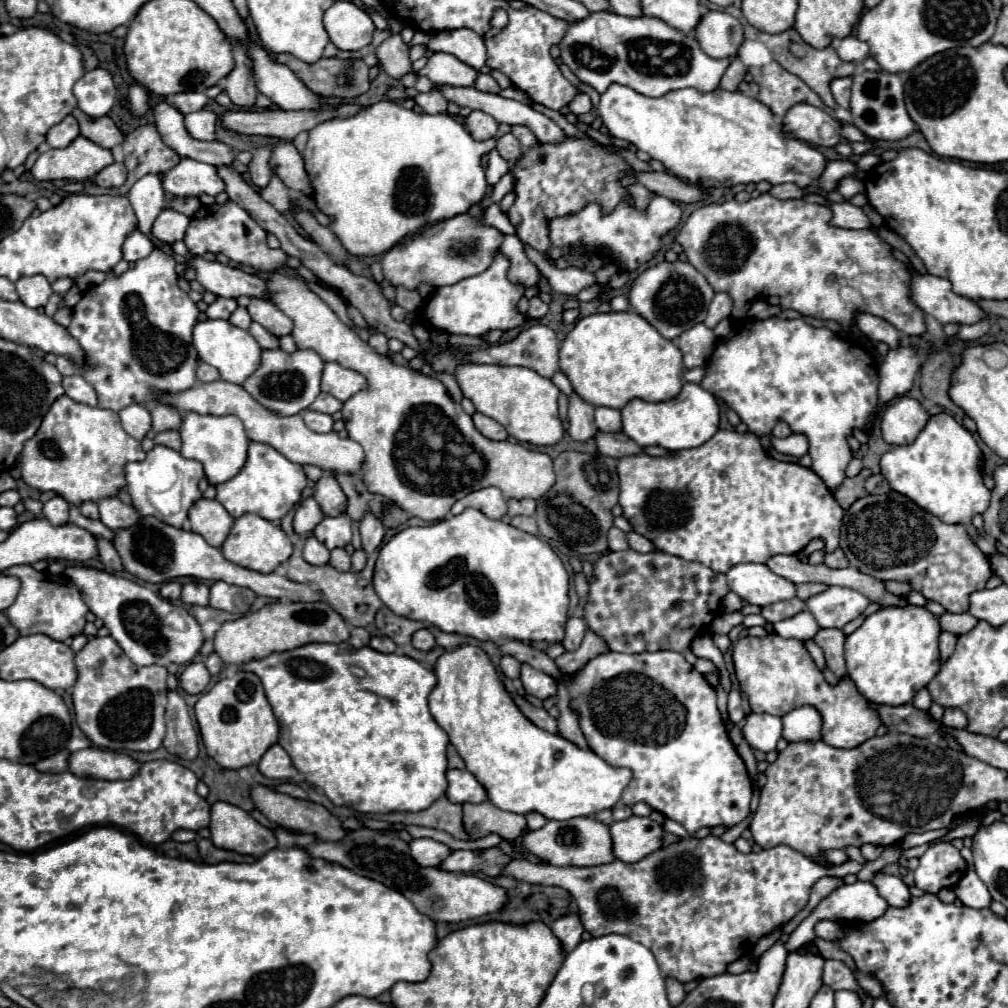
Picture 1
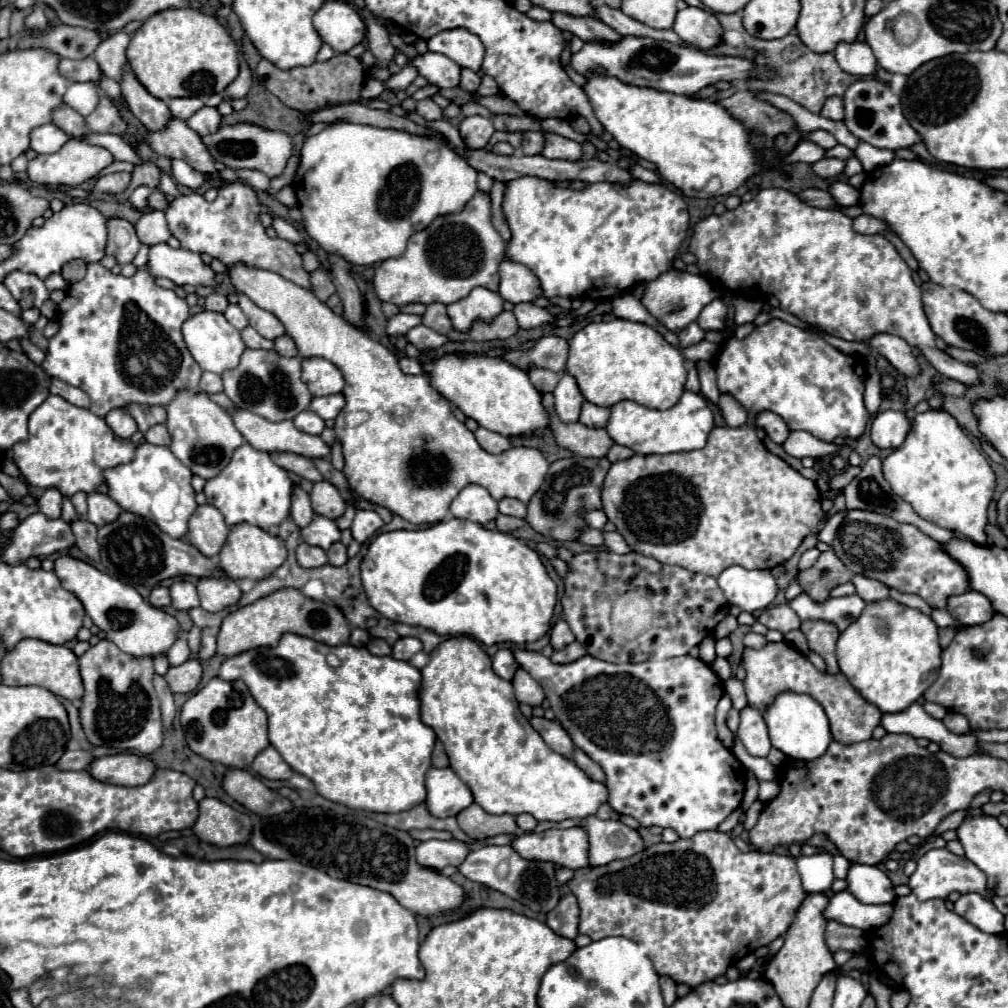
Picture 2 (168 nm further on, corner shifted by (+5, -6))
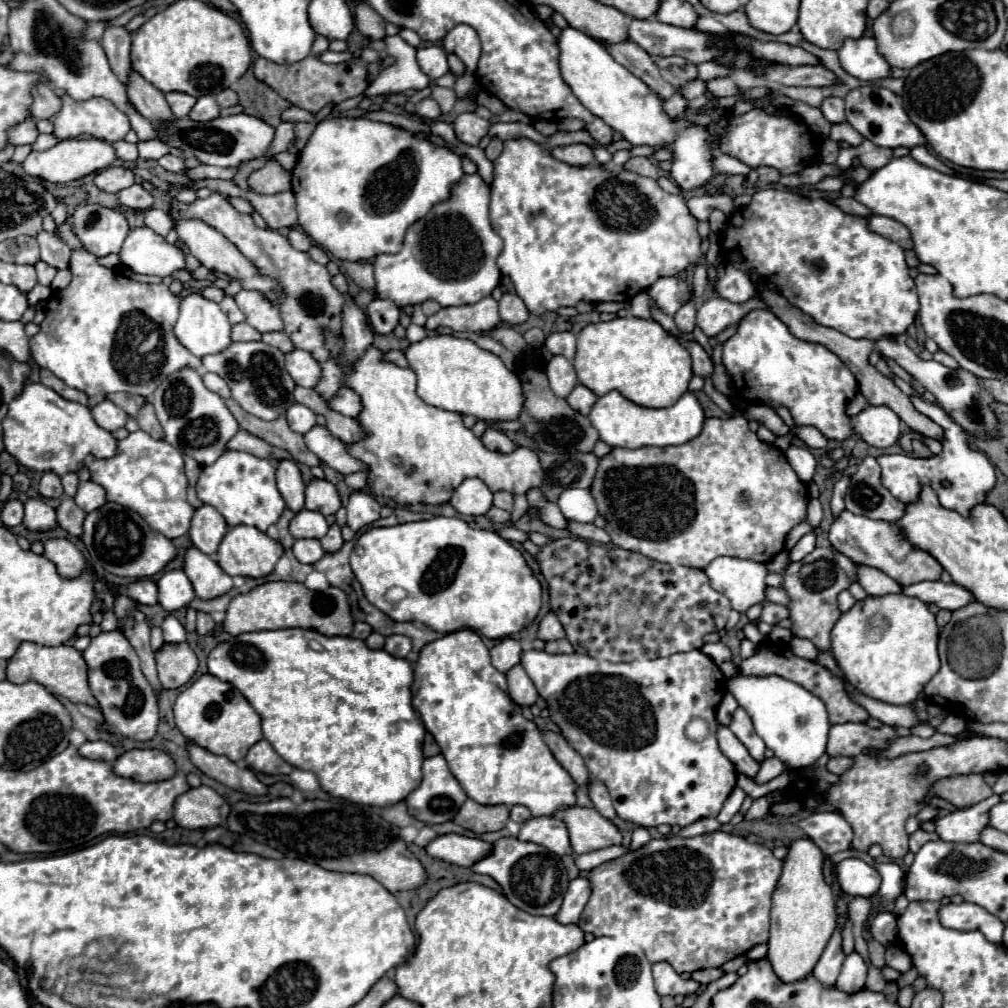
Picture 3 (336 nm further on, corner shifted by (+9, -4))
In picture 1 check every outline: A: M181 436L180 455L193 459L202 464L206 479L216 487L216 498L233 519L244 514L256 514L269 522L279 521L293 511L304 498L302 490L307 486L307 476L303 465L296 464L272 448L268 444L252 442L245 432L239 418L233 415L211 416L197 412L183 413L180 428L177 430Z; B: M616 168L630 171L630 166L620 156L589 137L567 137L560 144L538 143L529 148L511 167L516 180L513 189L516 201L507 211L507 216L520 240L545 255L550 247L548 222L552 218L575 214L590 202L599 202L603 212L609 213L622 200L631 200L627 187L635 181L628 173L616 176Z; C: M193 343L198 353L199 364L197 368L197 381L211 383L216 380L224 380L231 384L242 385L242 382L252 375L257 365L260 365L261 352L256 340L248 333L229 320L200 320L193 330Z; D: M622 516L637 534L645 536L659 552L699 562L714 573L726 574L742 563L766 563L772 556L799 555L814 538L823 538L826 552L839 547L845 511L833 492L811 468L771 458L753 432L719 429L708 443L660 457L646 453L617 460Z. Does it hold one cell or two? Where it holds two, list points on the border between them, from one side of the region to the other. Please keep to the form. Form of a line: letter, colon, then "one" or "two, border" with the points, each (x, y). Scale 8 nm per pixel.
A: two, border (250, 440), (244, 463), (240, 469), (234, 475), (215, 486)
B: one
C: two, border (199, 361), (201, 360), (212, 365), (219, 373), (220, 379)
D: one

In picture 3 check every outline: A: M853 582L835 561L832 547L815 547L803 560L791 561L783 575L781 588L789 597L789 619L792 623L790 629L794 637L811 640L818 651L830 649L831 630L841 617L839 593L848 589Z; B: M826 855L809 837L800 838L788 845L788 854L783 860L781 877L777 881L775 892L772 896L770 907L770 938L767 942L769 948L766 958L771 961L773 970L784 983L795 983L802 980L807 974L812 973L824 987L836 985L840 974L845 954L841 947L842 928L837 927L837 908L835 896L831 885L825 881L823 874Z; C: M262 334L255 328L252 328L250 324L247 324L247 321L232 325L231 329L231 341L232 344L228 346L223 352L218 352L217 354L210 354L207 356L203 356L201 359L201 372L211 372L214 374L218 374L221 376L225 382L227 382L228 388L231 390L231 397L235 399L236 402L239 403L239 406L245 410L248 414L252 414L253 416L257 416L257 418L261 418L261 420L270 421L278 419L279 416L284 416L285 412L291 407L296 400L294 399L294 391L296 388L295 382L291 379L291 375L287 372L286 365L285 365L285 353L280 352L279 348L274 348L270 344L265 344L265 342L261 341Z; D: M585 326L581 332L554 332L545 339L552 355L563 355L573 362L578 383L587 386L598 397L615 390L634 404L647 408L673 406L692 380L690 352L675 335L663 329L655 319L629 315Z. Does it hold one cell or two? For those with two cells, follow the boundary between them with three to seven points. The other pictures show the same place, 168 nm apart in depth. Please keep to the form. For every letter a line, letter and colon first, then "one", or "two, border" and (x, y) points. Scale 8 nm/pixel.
A: one
B: two, border (836, 926), (812, 967), (812, 972)
C: two, border (260, 341), (246, 341), (232, 342)
D: two, border (577, 332), (575, 335), (576, 352), (572, 360)

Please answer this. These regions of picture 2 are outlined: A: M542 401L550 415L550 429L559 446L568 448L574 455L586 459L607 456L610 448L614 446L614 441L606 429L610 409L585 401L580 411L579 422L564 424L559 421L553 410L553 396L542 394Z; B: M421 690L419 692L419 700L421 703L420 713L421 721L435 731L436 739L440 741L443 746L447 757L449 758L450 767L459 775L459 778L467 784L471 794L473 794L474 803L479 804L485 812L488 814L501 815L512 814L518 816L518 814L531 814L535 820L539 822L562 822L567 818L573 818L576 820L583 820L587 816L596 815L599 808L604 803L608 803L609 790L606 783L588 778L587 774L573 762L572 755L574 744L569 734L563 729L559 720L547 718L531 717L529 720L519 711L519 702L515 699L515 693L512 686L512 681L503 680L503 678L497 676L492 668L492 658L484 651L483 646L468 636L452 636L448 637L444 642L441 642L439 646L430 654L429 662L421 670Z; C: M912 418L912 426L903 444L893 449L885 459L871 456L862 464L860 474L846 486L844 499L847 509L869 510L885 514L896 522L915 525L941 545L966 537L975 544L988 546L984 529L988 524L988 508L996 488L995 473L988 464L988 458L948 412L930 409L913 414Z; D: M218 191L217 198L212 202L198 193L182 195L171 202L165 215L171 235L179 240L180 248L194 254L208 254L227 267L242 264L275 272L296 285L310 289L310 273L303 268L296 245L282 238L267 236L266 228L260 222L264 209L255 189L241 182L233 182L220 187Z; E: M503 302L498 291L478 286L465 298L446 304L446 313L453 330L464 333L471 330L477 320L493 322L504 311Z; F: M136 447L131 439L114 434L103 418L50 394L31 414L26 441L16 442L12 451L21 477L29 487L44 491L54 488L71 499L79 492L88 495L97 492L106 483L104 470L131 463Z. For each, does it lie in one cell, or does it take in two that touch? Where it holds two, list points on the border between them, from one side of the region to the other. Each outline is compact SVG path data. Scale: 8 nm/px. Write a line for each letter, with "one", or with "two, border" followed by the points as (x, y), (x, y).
A: two, border (579, 422), (590, 427), (605, 429)
B: two, border (529, 720), (530, 725), (552, 749), (571, 759)
C: two, border (882, 459), (882, 476), (895, 493), (904, 499), (920, 517), (957, 531), (962, 536)
D: one
E: one
F: one

